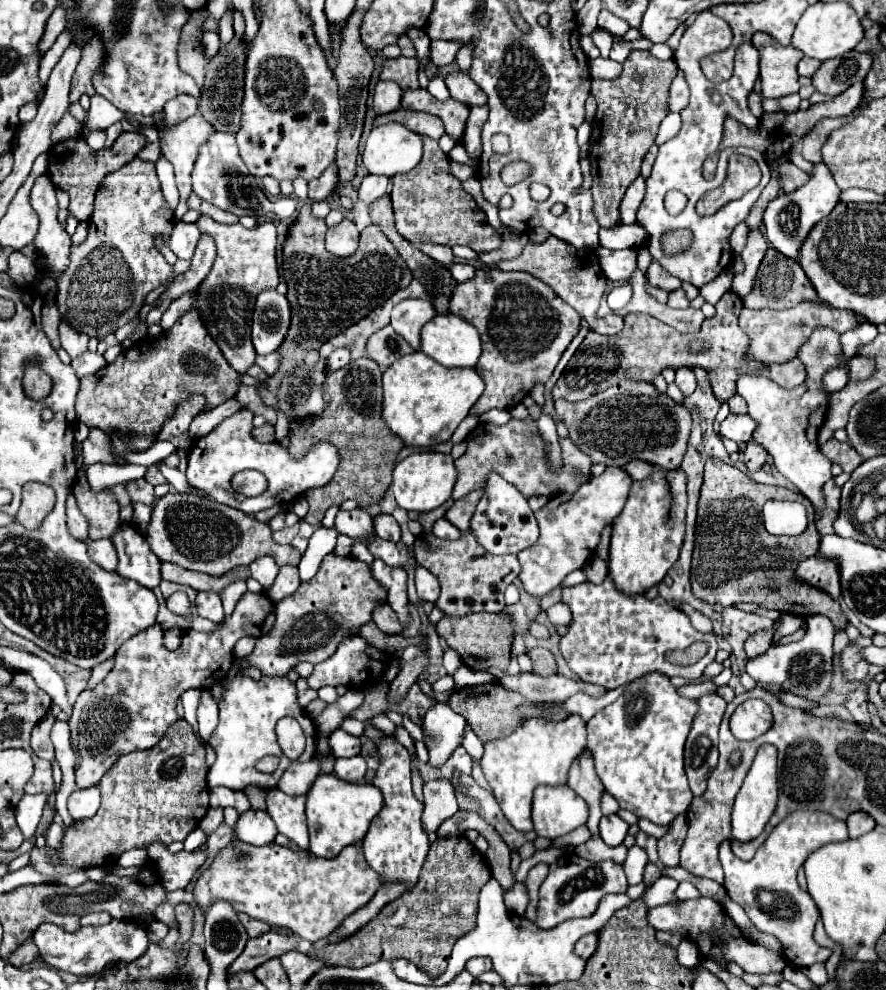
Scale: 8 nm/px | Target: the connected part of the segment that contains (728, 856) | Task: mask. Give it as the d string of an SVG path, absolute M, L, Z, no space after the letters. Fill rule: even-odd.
M793 811L785 821L781 821L767 841L757 849L751 861L741 861L733 855L731 845L721 843L721 863L725 871L725 891L735 903L741 903L747 917L761 933L769 933L781 941L787 961L795 967L809 967L813 963L825 963L831 957L831 949L821 947L813 939L815 923L819 921L819 909L813 897L803 891L797 883L797 871L805 863L807 855L815 849L847 839L847 825L841 819L835 819L823 811ZM771 893L771 899L765 903L763 895Z

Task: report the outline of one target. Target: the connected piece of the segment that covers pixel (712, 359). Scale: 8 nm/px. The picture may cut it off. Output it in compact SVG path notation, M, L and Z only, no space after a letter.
M727 293L725 297L721 297L721 301L715 307L717 307L717 315L713 319L705 319L697 335L675 335L675 331L669 325L649 315L627 315L623 331L611 337L589 331L589 335L585 337L585 341L581 343L581 347L565 367L563 375L559 377L557 385L553 387L553 399L581 401L585 397L591 397L593 393L605 391L609 385L615 385L621 377L637 377L637 379L651 381L667 365L675 369L681 365L705 367L709 371L709 379L719 401L727 401L737 393L737 379L743 373L765 375L785 389L799 387L807 379L805 365L799 359L791 363L787 361L783 365L765 365L745 359L749 337L745 337L745 333L737 325L737 317L743 303L735 293Z

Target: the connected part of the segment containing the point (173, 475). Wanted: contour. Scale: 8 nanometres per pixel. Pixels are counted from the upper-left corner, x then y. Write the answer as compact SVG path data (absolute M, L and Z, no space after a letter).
M155 463L159 467L159 471L163 473L163 477L167 479L167 483L177 491L177 493L197 493L197 489L189 489L189 485L185 485L185 475L179 469L171 469L165 463Z

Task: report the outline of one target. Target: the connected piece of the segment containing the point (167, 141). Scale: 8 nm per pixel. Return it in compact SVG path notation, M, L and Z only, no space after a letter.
M155 113L153 115L155 127L163 131L161 137L161 151L167 161L173 163L175 167L175 177L177 177L177 187L181 193L179 207L175 209L175 219L181 221L181 217L187 213L189 207L185 207L185 199L191 193L191 171L193 171L193 161L197 159L197 145L213 133L213 127L197 113L185 121L179 121L177 125L167 125L165 115Z

